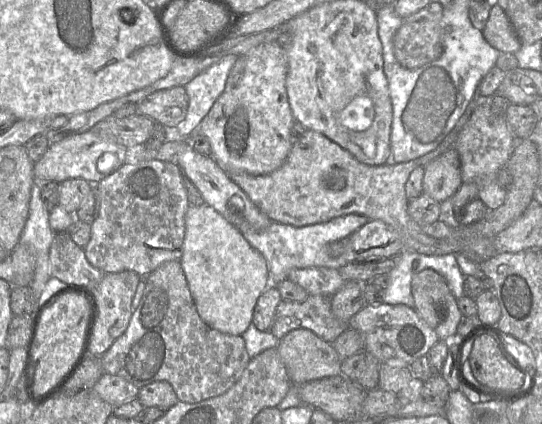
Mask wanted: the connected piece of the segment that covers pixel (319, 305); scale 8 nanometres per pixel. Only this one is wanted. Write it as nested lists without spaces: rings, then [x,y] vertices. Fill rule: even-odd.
[[[309,295],[303,302],[281,300],[278,304],[270,332],[279,340],[295,329],[307,329],[322,340],[333,343],[336,338],[350,328],[349,322],[337,319],[331,310],[331,298],[322,295]]]

